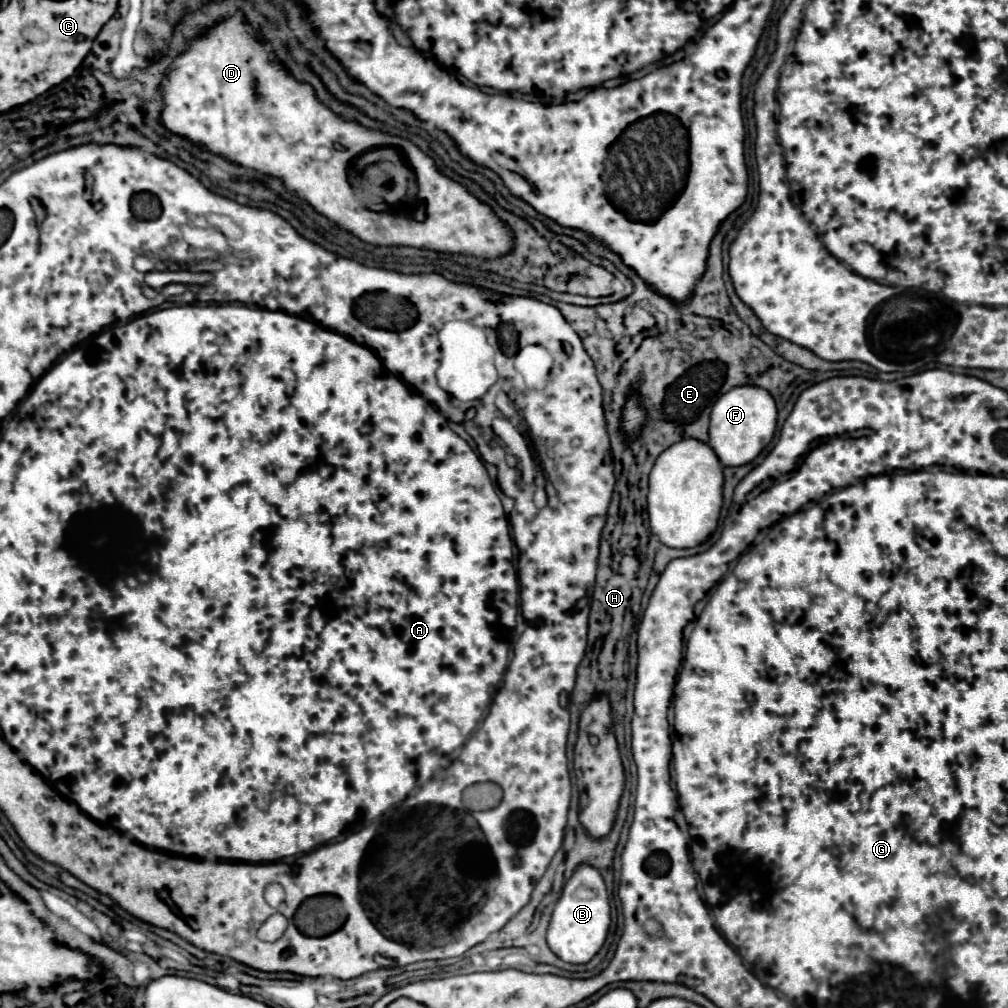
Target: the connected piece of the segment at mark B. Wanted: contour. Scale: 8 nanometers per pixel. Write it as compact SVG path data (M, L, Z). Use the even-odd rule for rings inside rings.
M580 863L572 877L566 881L562 895L554 907L548 925L548 947L568 963L588 963L604 945L610 927L610 903L608 891L600 871L590 863Z

